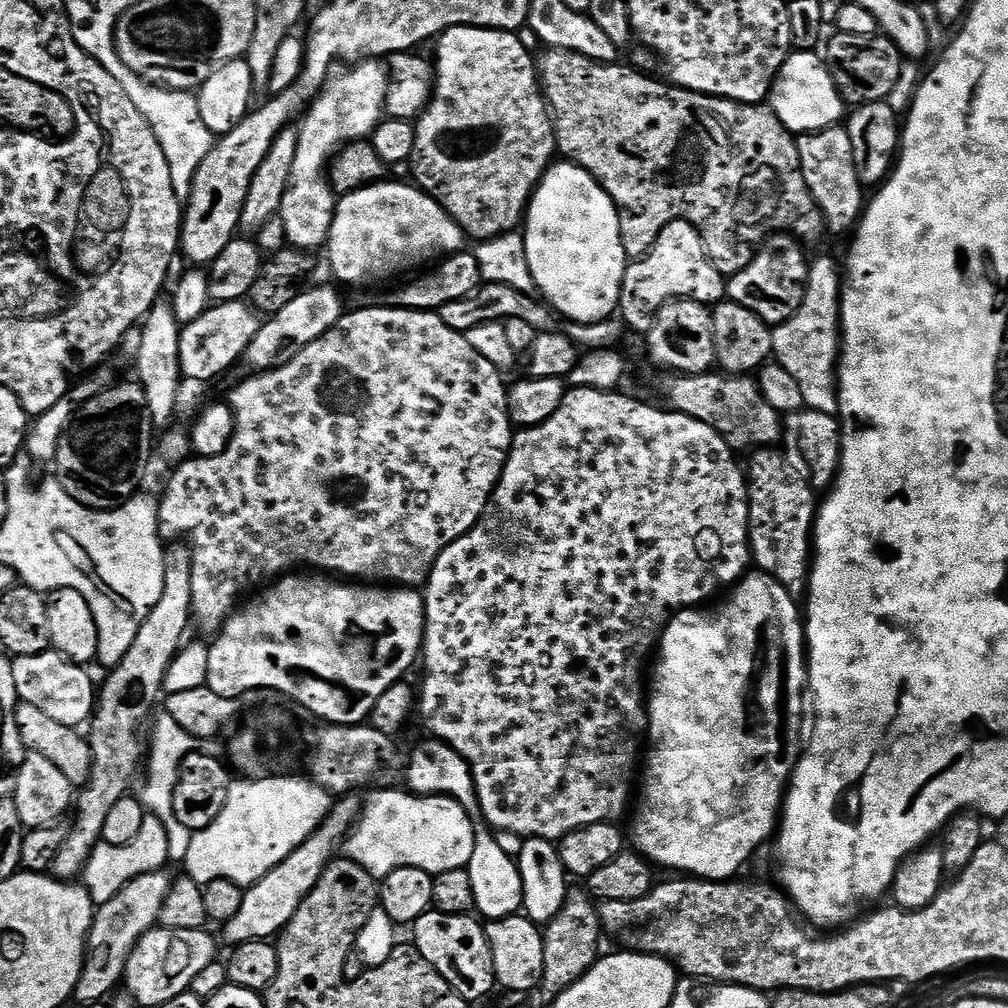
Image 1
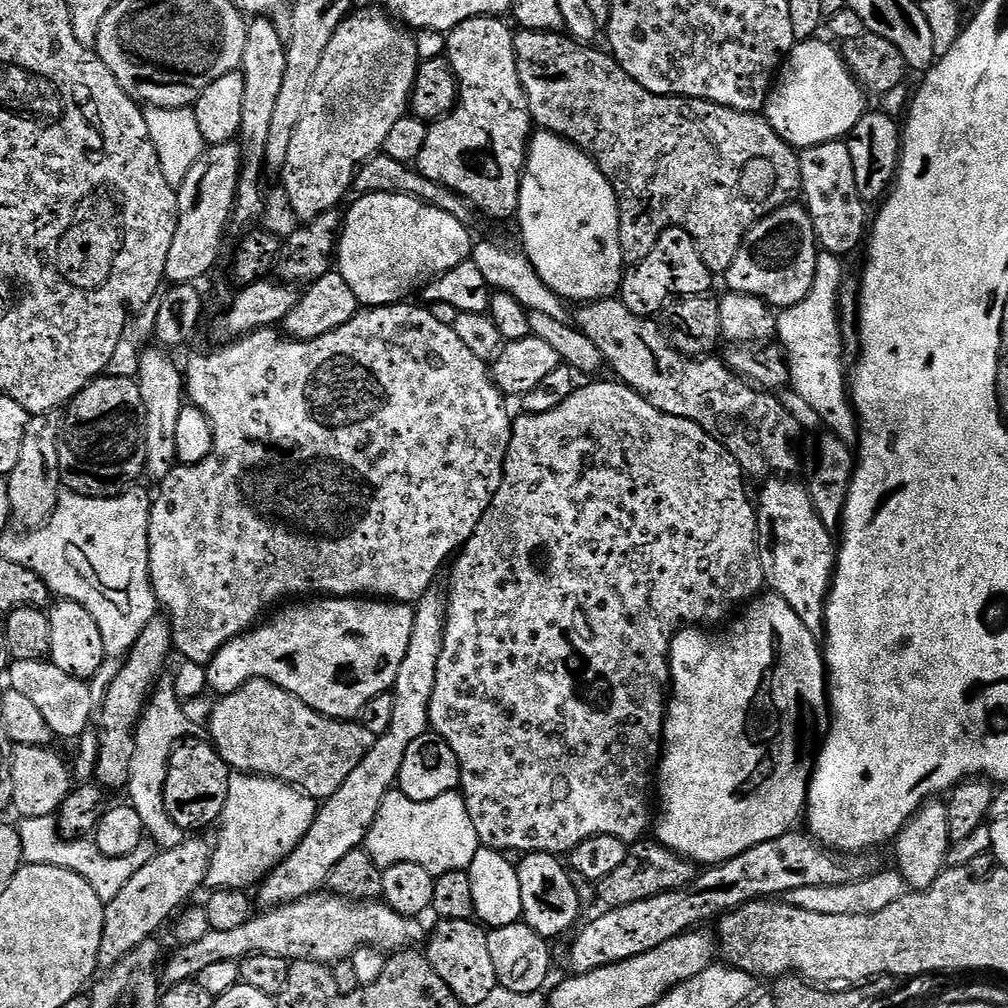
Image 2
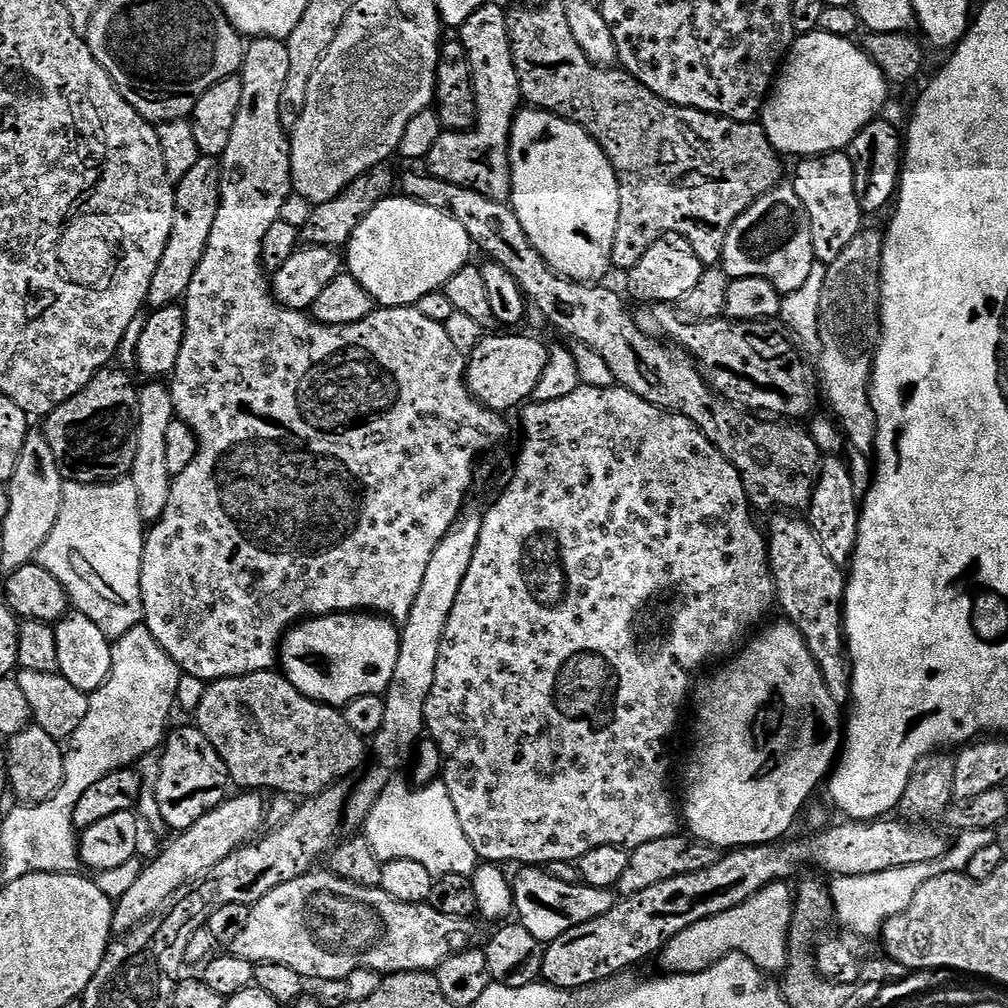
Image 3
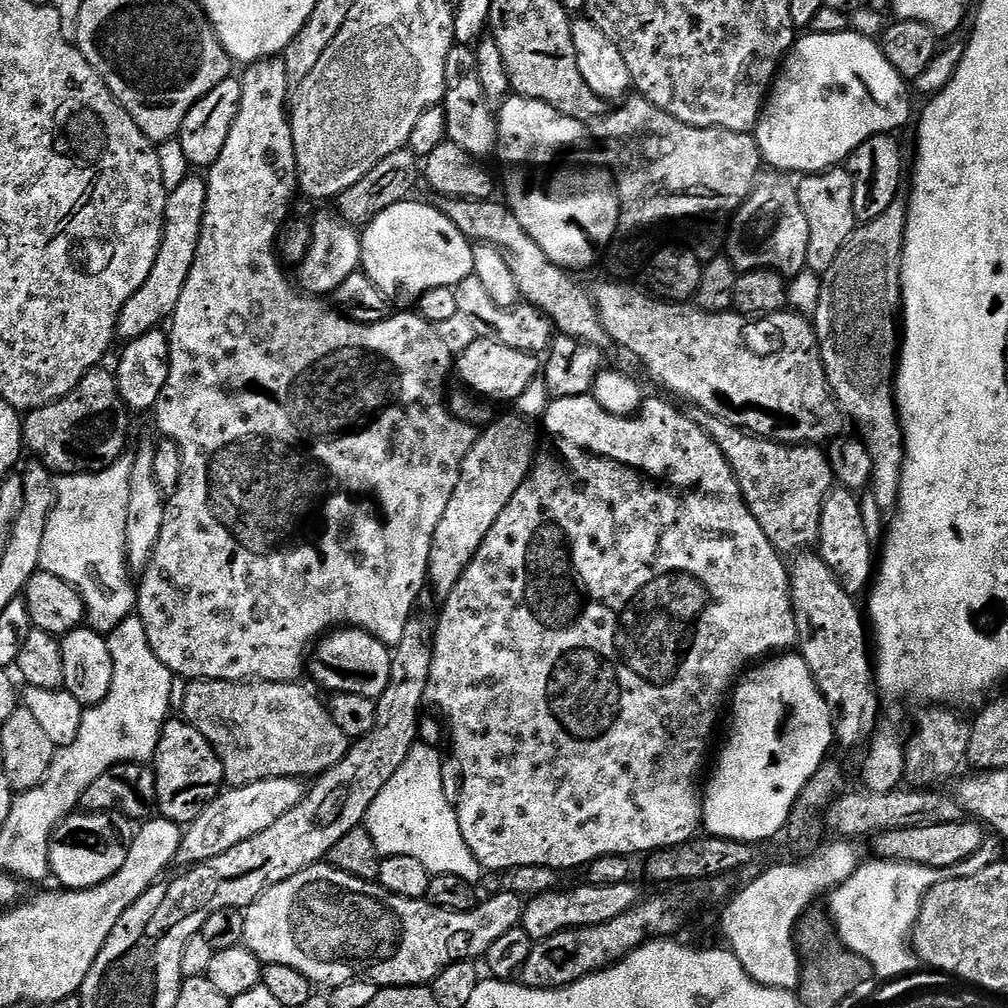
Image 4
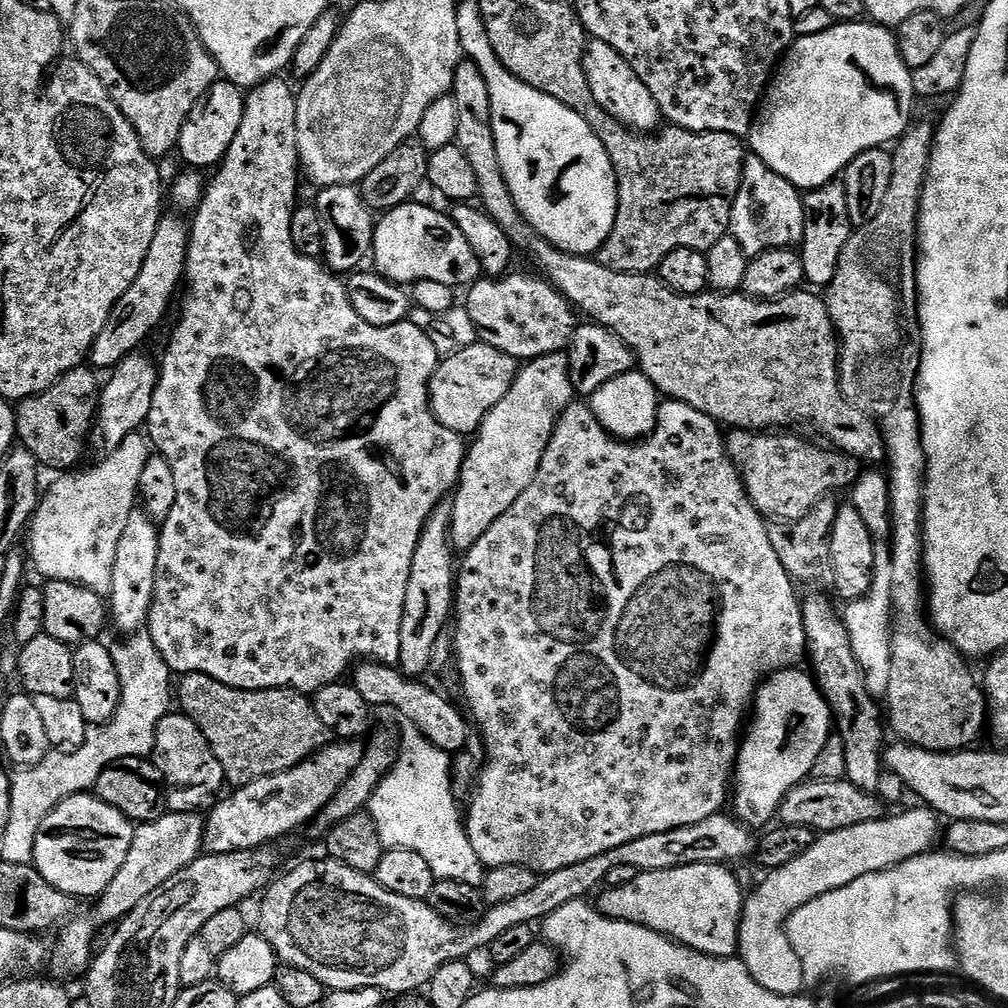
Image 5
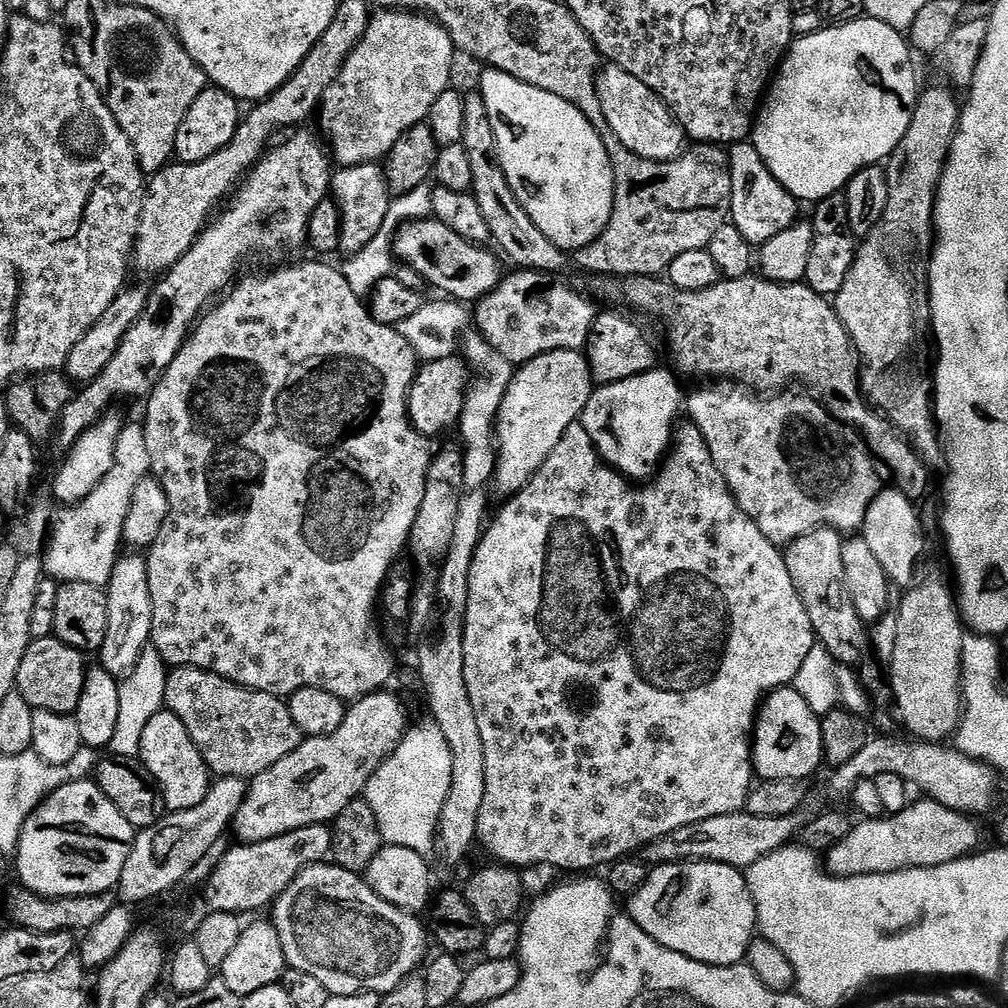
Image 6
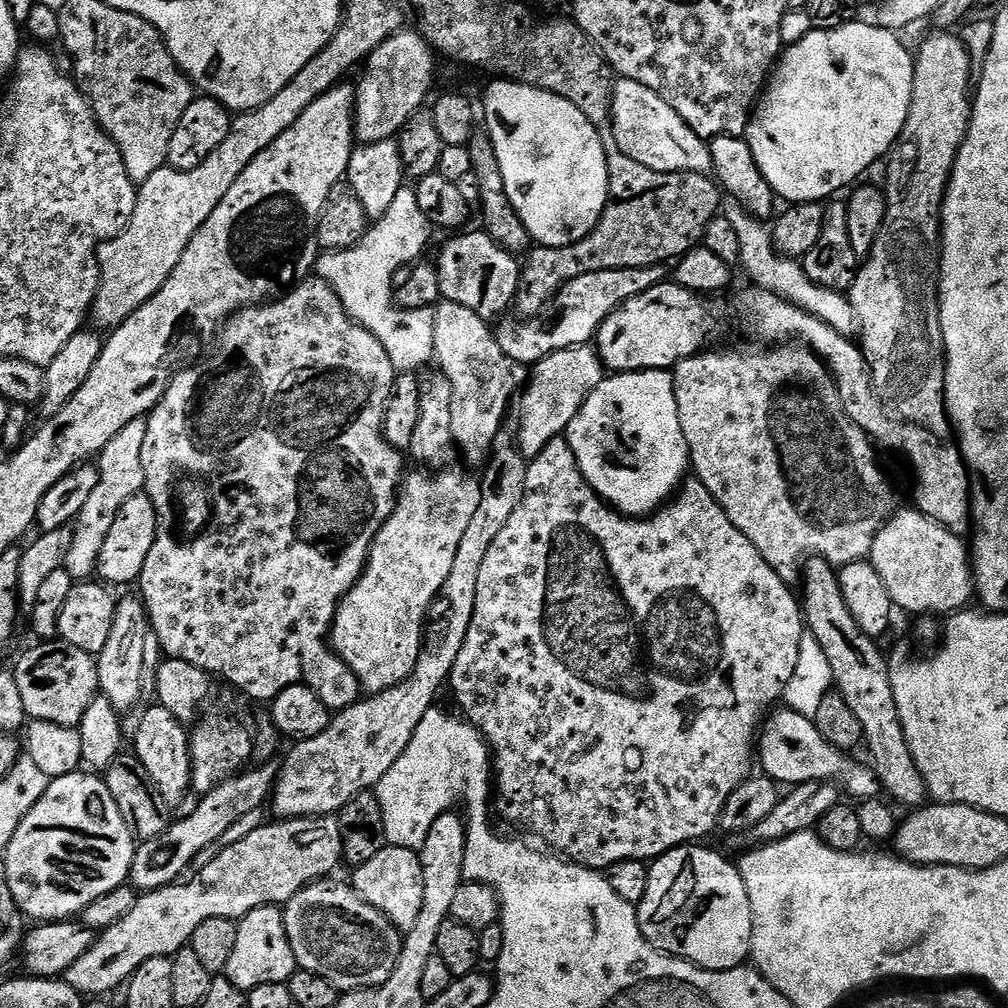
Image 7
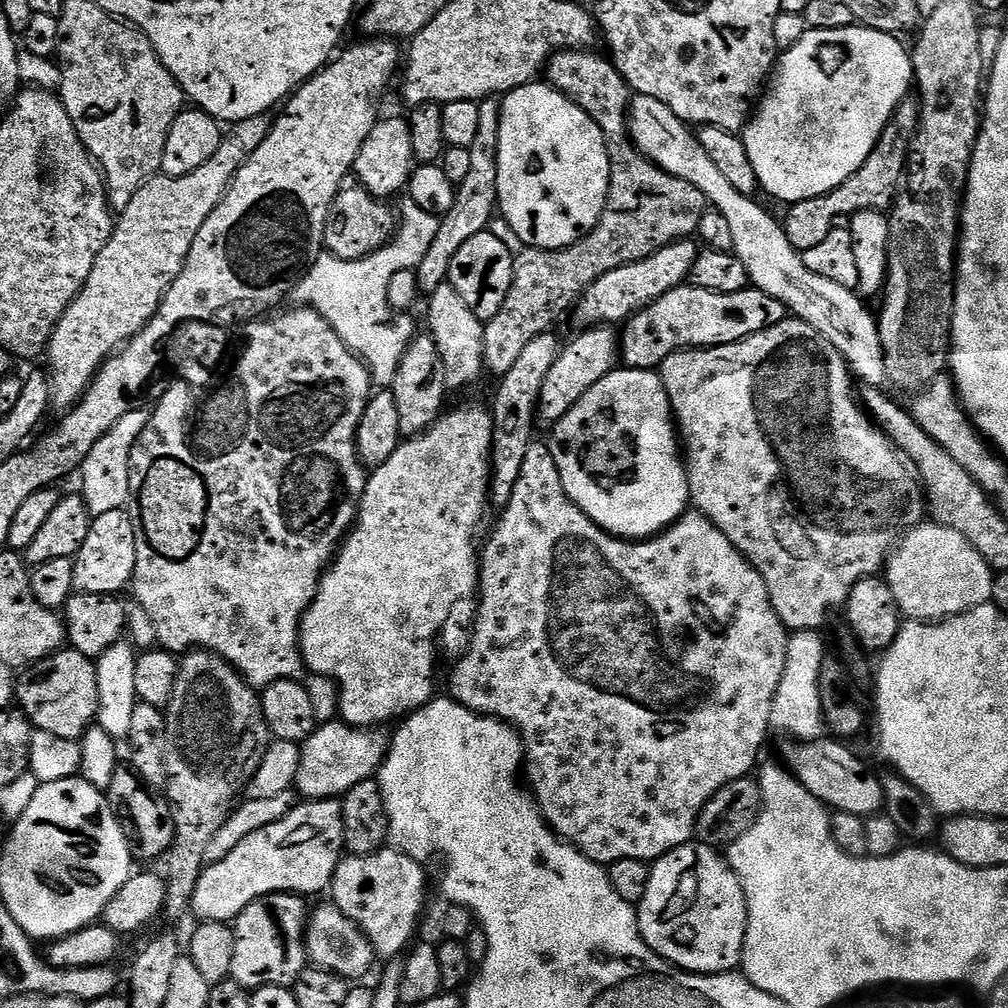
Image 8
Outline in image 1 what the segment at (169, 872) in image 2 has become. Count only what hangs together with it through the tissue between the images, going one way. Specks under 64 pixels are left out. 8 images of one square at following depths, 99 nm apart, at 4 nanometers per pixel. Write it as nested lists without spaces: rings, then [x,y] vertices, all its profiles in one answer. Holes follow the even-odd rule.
[[[161,870],[144,874],[142,878],[134,878],[134,882],[130,882],[122,890],[118,890],[118,894],[114,894],[114,898],[110,898],[110,902],[101,904],[95,909],[92,929],[88,935],[88,951],[84,958],[84,969],[78,978],[78,986],[74,993],[75,1003],[96,1004],[99,1000],[106,999],[105,1001],[107,1001],[113,995],[111,992],[115,990],[116,984],[118,988],[118,985],[123,981],[126,962],[130,958],[134,946],[151,928],[157,927],[160,911],[166,902],[166,896],[170,894],[172,889],[173,877],[167,876],[166,873],[167,871]]]

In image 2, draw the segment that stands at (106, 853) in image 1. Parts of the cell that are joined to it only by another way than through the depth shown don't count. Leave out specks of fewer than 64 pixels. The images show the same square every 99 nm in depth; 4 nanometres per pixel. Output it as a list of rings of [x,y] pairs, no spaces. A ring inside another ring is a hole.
[[[56,816],[21,819],[18,827],[22,838],[24,864],[49,864],[70,870],[86,878],[86,882],[94,886],[94,894],[98,894],[98,898],[105,902],[118,898],[122,886],[126,886],[126,882],[130,882],[130,878],[134,878],[134,874],[138,874],[138,870],[142,870],[146,862],[153,860],[158,851],[155,842],[148,838],[138,846],[138,850],[133,850],[131,854],[126,854],[122,858],[110,858],[102,854],[102,850],[98,850],[94,842],[89,842],[87,839],[64,840],[61,838],[60,829],[56,826]]]

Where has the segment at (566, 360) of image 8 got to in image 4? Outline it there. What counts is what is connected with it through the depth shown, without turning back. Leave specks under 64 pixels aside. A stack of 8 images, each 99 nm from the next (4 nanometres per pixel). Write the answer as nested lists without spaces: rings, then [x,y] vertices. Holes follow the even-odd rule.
[[[537,378],[530,386],[526,386],[526,391],[522,393],[522,398],[518,398],[507,409],[505,416],[500,416],[496,421],[493,419],[485,432],[481,431],[477,435],[474,446],[470,454],[462,462],[462,470],[458,474],[458,486],[454,486],[454,494],[450,494],[450,502],[446,506],[446,511],[442,514],[442,519],[438,522],[438,530],[434,530],[434,542],[430,546],[430,562],[428,563],[428,584],[430,588],[437,592],[440,598],[448,596],[458,586],[458,578],[466,574],[466,566],[478,554],[482,542],[486,542],[486,534],[490,534],[490,526],[498,522],[498,514],[506,510],[510,498],[518,494],[522,482],[534,467],[534,461],[538,455],[538,437],[542,432],[542,421],[550,397],[548,388],[543,379]]]

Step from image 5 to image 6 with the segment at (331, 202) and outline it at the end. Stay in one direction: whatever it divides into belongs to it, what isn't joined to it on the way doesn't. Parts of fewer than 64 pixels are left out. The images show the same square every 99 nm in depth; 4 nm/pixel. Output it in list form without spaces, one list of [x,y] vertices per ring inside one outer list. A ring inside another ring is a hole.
[[[379,163],[337,167],[332,173],[330,196],[340,211],[339,251],[356,256],[362,246],[367,246],[382,231],[382,222],[388,213],[390,193],[388,183],[384,180],[383,167]]]

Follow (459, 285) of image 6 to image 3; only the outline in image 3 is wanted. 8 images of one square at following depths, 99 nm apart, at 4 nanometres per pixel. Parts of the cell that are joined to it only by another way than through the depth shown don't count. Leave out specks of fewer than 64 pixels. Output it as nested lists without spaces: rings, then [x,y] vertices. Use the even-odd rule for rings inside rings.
[[[393,194],[378,202],[362,222],[346,245],[346,268],[366,290],[366,294],[382,308],[411,308],[426,294],[438,292],[448,285],[454,274],[461,272],[473,259],[474,245],[470,234],[450,214],[434,210],[417,200],[410,200],[403,194]]]

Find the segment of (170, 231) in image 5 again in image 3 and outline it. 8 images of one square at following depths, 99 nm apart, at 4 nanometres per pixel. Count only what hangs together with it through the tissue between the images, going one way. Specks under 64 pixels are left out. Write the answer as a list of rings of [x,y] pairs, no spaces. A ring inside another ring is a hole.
[[[201,156],[186,173],[186,178],[178,181],[175,190],[174,230],[170,234],[170,242],[166,242],[166,254],[162,254],[162,262],[158,262],[154,282],[150,282],[147,307],[152,310],[180,304],[194,279],[194,270],[198,270],[198,262],[202,262],[202,254],[210,238],[210,230],[214,230],[214,218],[220,205],[220,165],[217,157]]]

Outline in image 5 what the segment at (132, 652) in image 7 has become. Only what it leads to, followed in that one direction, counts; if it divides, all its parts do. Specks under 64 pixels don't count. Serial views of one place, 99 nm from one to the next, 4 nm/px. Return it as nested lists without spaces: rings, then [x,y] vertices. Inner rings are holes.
[[[137,510],[130,514],[122,538],[118,538],[118,551],[114,554],[114,574],[110,593],[110,624],[120,634],[139,632],[148,623],[150,606],[154,598],[154,574],[158,574],[159,527]]]

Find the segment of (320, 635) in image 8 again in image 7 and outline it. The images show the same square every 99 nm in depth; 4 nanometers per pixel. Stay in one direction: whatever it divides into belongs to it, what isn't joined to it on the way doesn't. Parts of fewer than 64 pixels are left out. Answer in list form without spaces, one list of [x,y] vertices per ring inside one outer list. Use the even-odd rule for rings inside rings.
[[[451,468],[437,471],[440,472],[437,476],[416,472],[413,476],[403,477],[394,511],[374,538],[360,581],[344,595],[344,601],[336,611],[330,633],[332,651],[350,666],[365,693],[390,690],[414,670],[426,639],[428,611],[443,593],[446,578],[450,578],[450,569],[454,567],[454,554],[458,554],[458,545],[462,543],[462,534],[474,510],[478,510],[479,483],[466,473]]]

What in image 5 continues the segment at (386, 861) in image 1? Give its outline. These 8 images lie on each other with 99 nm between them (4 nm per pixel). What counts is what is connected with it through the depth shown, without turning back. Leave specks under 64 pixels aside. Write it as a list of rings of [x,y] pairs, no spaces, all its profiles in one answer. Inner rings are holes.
[[[413,724],[403,727],[404,740],[402,736],[394,766],[374,790],[366,811],[374,818],[386,850],[414,850],[429,863],[437,880],[466,882],[481,889],[486,869],[470,843],[461,809],[459,812],[452,801],[453,757],[434,746]]]

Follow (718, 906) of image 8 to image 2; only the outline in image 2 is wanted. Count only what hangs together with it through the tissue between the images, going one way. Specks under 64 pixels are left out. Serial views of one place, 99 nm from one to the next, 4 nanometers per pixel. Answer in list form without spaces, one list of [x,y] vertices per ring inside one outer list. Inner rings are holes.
[[[530,852],[521,860],[524,861],[519,862],[517,874],[522,888],[523,923],[545,938],[568,931],[571,933],[577,927],[576,919],[580,916],[582,905],[574,882],[570,882],[569,869],[557,857],[545,852]]]

